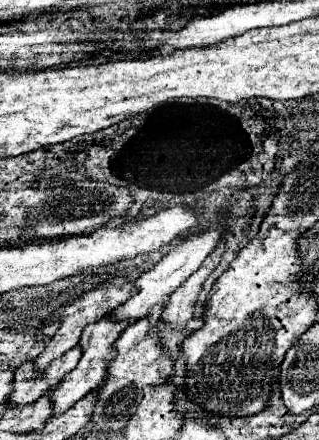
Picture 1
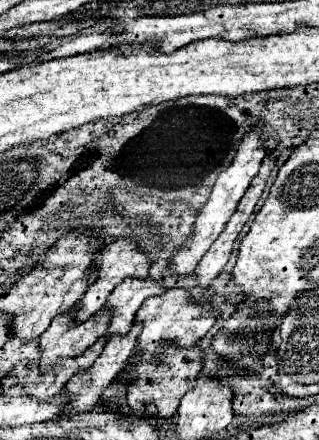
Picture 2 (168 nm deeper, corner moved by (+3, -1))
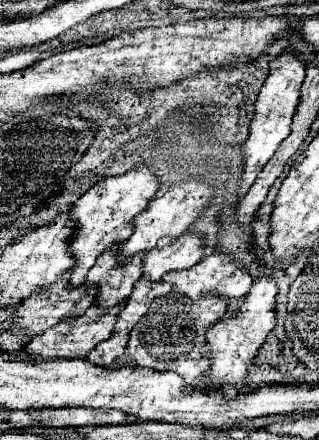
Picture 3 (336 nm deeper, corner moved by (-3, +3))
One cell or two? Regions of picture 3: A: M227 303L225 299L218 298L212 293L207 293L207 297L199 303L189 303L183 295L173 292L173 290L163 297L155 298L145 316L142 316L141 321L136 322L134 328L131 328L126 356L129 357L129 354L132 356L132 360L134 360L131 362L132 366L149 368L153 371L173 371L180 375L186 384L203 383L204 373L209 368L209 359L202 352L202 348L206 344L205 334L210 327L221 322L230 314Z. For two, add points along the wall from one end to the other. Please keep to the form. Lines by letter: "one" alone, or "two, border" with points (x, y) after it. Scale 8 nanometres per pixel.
A: one

